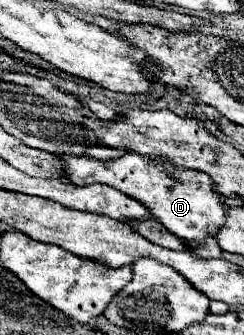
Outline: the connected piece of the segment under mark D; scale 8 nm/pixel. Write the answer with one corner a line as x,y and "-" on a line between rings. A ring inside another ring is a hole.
125,153
119,159
99,161
93,157
77,157
77,155
59,155
63,159
63,175
73,185
91,185
103,183
109,185
127,197
139,201
149,209
149,213
165,225
167,231
177,235
179,239
201,239
201,235
217,235
221,223
225,223
227,207
221,203
221,195
213,191
209,175
187,175
187,181
177,181
169,177
169,163
165,169
143,155

